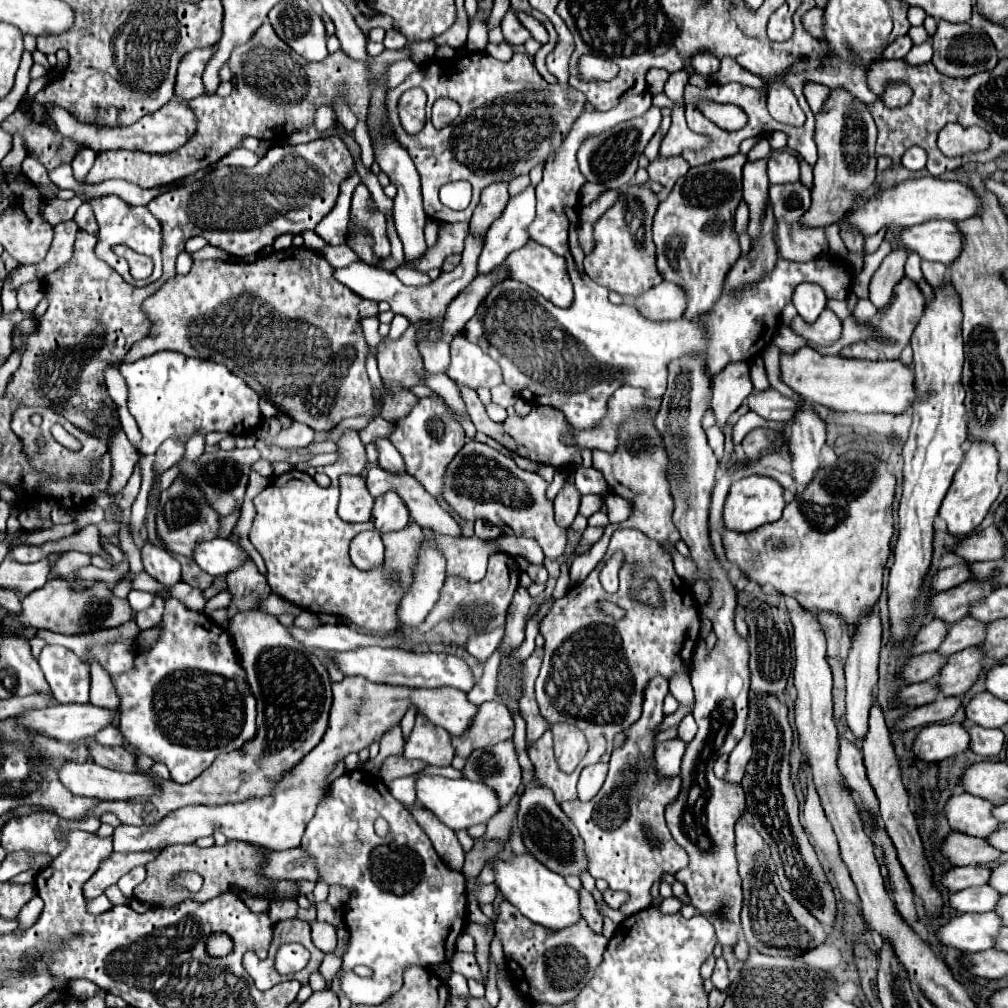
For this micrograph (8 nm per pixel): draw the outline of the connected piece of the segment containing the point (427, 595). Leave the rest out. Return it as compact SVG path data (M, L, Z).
M425 543L419 553L415 581L399 605L401 627L419 625L427 617L427 613L433 609L439 597L443 583L445 583L445 559L435 545Z

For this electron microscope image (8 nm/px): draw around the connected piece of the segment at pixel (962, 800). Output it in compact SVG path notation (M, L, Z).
M959 793L945 803L943 813L953 831L973 837L987 837L999 827L999 821L991 815L991 809L993 805L985 799L969 793Z

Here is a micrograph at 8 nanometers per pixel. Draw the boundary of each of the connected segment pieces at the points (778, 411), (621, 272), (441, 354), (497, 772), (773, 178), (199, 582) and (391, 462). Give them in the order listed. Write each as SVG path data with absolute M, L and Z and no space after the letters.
M765 389L765 391L753 391L747 399L749 409L761 415L763 419L769 421L791 421L797 409L797 403L783 397L775 389Z
M631 185L595 223L595 251L585 255L585 271L595 283L619 293L625 299L637 299L643 291L649 291L663 281L655 265L655 243L651 237L651 223L657 205L659 199L647 185Z
M429 337L427 341L419 343L419 351L425 361L425 369L429 373L445 373L449 367L449 343L445 339L433 339Z
M513 739L473 751L465 763L463 773L471 781L481 781L493 787L501 807L505 807L521 783L521 767L517 763L517 749Z
M775 153L767 173L771 183L795 183L799 181L799 161L789 153Z
M171 551L171 555L179 561L181 565L181 580L185 583L189 583L191 587L197 587L197 589L207 589L213 585L213 575L207 575L199 565L195 565L193 559L182 555L175 555Z
M377 439L373 441L379 449L379 465L391 473L405 473L405 463L399 451L395 451L393 443L387 439Z

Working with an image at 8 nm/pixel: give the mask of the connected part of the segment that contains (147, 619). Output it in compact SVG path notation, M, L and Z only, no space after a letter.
M155 597L155 603L153 607L145 609L145 611L139 611L137 613L137 627L139 631L145 631L145 629L151 629L153 625L157 625L163 617L163 599L161 597Z

